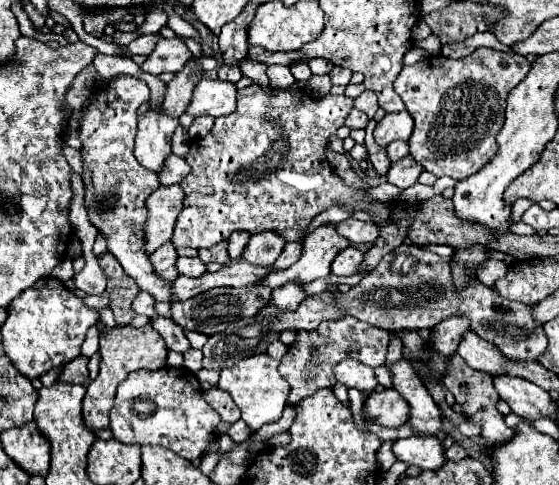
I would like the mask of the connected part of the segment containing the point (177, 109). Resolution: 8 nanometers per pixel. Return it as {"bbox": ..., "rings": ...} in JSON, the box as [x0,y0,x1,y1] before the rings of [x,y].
{"bbox":[162,59,202,117],"rings":[[[190,59],[186,67],[176,73],[176,77],[168,83],[168,91],[162,103],[162,111],[170,117],[180,117],[192,101],[192,89],[202,79],[202,71],[196,71],[196,59]]]}

